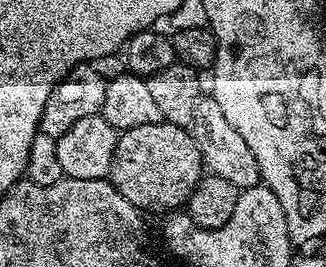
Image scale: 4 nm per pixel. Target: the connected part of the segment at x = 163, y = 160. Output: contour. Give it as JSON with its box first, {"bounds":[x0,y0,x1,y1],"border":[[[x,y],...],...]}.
{"bounds":[108,119,203,211],"border":[[[163,119],[160,123],[144,123],[144,127],[119,132],[108,180],[114,184],[116,191],[120,191],[120,195],[124,195],[124,199],[128,199],[128,203],[140,210],[178,211],[187,204],[203,176],[202,156],[193,132]]]}

